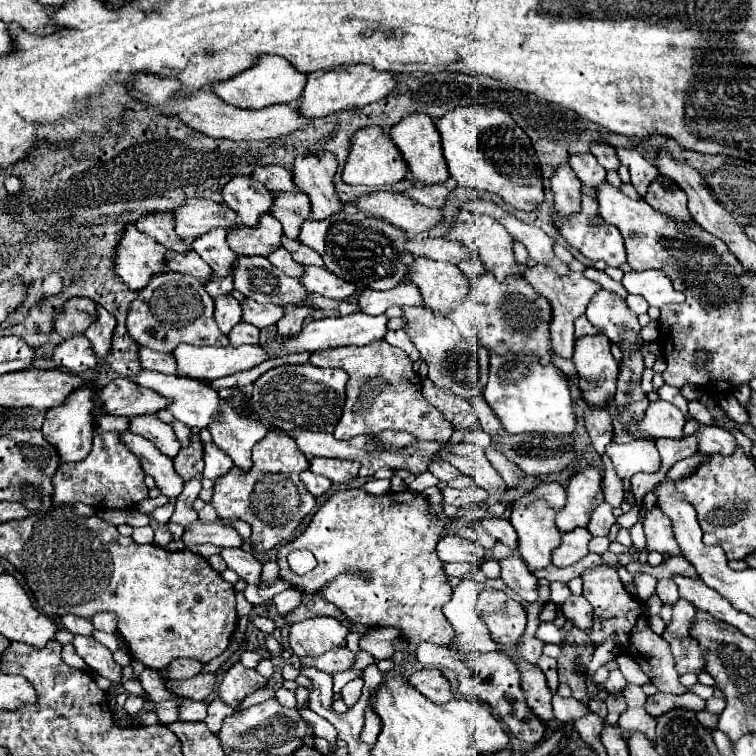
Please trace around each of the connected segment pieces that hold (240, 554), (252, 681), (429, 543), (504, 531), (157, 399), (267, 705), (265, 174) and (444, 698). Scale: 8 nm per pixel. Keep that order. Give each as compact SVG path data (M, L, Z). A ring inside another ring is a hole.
M222 550L222 558L228 568L232 568L244 582L260 586L262 582L262 564L246 550Z
M240 662L234 664L220 684L220 700L232 708L236 708L246 696L266 686L266 678L260 676L256 670L244 668Z
M362 488L332 492L312 516L308 528L292 542L280 546L280 578L304 592L304 576L290 570L286 556L292 550L306 548L318 560L318 566L306 574L306 592L322 590L324 598L354 624L396 628L400 638L408 642L406 654L416 654L420 642L450 648L456 634L442 614L442 606L452 598L452 588L442 570L442 560L436 556L436 544L450 522L452 518L444 514L432 516L430 502L418 492L404 490L384 496L368 494ZM350 568L366 570L370 580L346 574Z
M488 518L488 520L478 520L478 524L490 534L494 536L498 542L506 544L508 548L516 550L518 548L518 534L512 528L512 524L504 518Z
M116 378L104 388L100 388L100 398L104 402L104 408L108 414L114 416L144 416L144 414L156 414L158 410L164 410L170 406L172 400L160 396L154 390L142 388L130 378Z
M274 698L266 700L262 704L256 704L248 710L234 712L224 724L222 730L218 732L218 738L222 742L224 752L230 750L268 750L268 748L278 748L284 746L290 740L304 740L306 736L312 736L312 726L300 716L296 708L284 708L280 706Z
M258 166L258 170L254 170L252 178L262 182L272 194L296 192L296 184L292 180L292 172L288 172L282 166Z
M424 668L424 670L414 672L408 678L408 684L414 686L420 694L424 694L434 704L446 704L448 700L452 700L450 684L436 668L430 668L430 670Z

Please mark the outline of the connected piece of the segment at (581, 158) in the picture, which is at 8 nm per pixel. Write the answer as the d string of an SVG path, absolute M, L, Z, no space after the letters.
M588 152L588 154L576 154L570 158L570 166L578 180L588 186L588 188L598 188L600 184L606 182L606 170L598 166L598 160Z

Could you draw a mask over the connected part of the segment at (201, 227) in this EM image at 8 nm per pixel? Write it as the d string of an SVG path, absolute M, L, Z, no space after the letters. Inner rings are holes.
M198 198L182 206L182 210L174 210L174 218L178 236L184 242L192 242L214 228L232 230L240 224L238 216L226 204L216 204L214 200L198 200Z

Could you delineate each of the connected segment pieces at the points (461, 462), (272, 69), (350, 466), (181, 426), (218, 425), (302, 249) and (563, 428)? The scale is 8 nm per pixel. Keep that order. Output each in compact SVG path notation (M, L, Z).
M460 442L460 444L454 446L454 450L448 450L448 452L444 450L442 458L446 458L460 472L472 476L474 482L488 492L488 496L506 494L510 490L506 486L506 482L502 480L502 476L488 462L484 450L478 448L478 446L474 446L474 444Z
M260 56L256 64L250 66L248 70L242 70L224 82L214 82L210 88L224 102L234 104L238 108L264 108L272 104L288 104L288 102L298 100L298 94L302 94L302 82L306 82L306 76L294 70L286 62L286 58Z
M312 458L310 470L314 474L322 474L330 478L334 484L348 484L356 478L360 470L360 462L340 460L340 458Z
M174 420L174 422L172 422L172 430L174 430L174 434L178 436L178 440L180 440L182 446L188 446L188 444L190 444L190 428L188 428L184 422Z
M222 402L222 422L214 420L208 430L214 438L214 444L226 452L240 470L250 470L252 446L268 432L258 418L238 418L238 414L234 414L226 402Z
M282 238L282 246L290 252L290 256L298 262L298 264L302 264L302 266L320 266L320 268L324 268L324 262L322 262L322 258L318 258L318 254L314 254L314 250L310 250L308 246L302 246L298 240L294 240L294 242L290 242L290 238Z
M538 354L490 356L490 378L486 384L486 402L510 434L518 432L552 432L570 434L576 428L566 374L552 364L540 364Z

